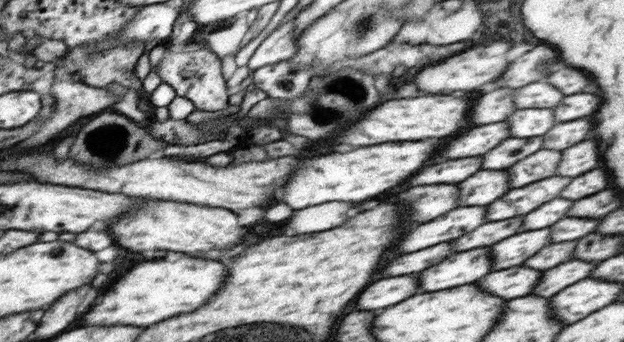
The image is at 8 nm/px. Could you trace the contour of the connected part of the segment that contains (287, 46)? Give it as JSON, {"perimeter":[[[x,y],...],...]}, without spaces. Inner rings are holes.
{"perimeter":[[[296,18],[288,20],[277,30],[268,35],[255,50],[247,66],[253,72],[262,66],[274,65],[282,60],[289,60],[296,53],[294,30],[297,28]]]}

